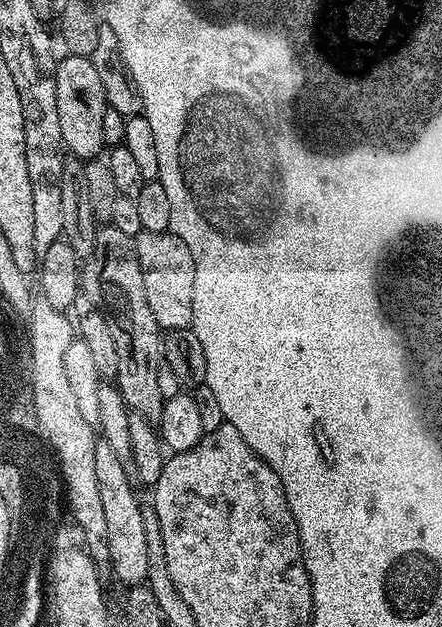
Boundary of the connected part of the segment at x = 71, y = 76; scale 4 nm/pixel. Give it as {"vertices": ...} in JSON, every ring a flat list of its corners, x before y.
{"vertices":[[64,54,64,59,53,67,57,89,57,121,61,125,62,150,68,156,86,161,100,158,105,144,101,137,101,117,109,110,97,69,85,55]]}

